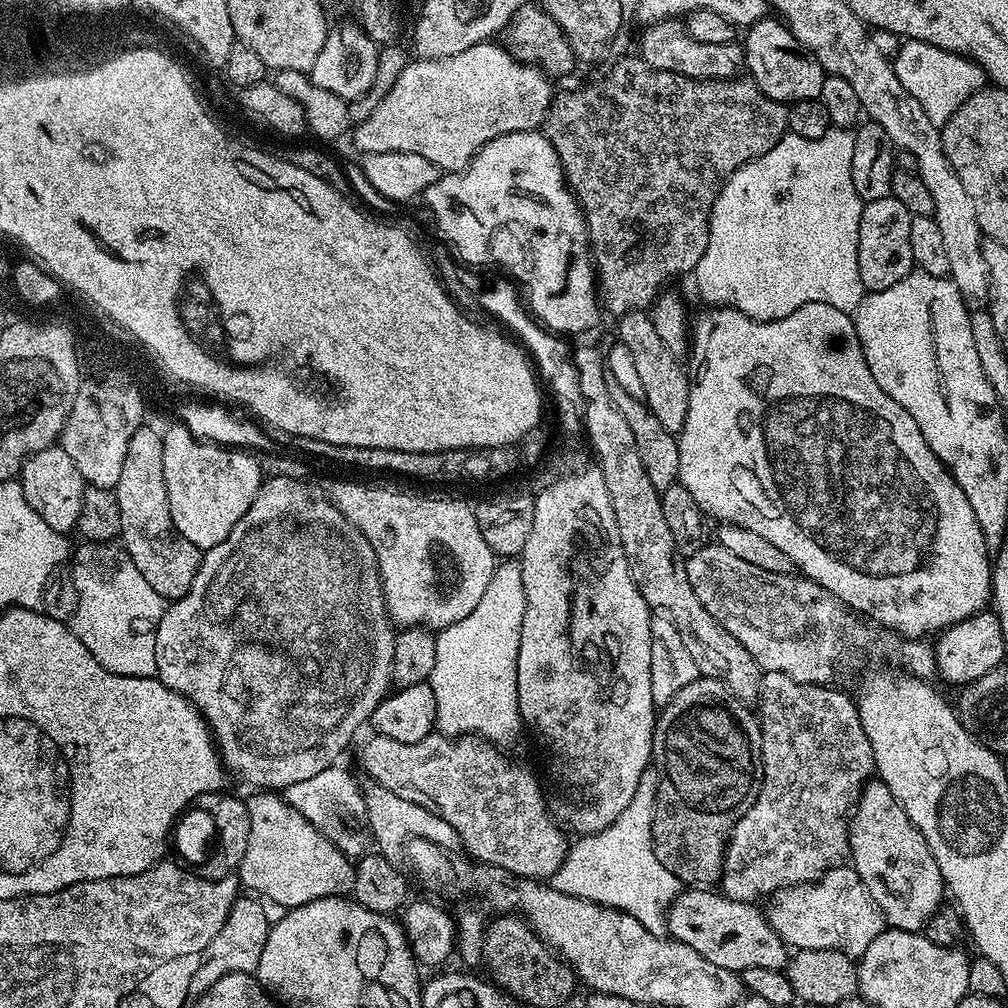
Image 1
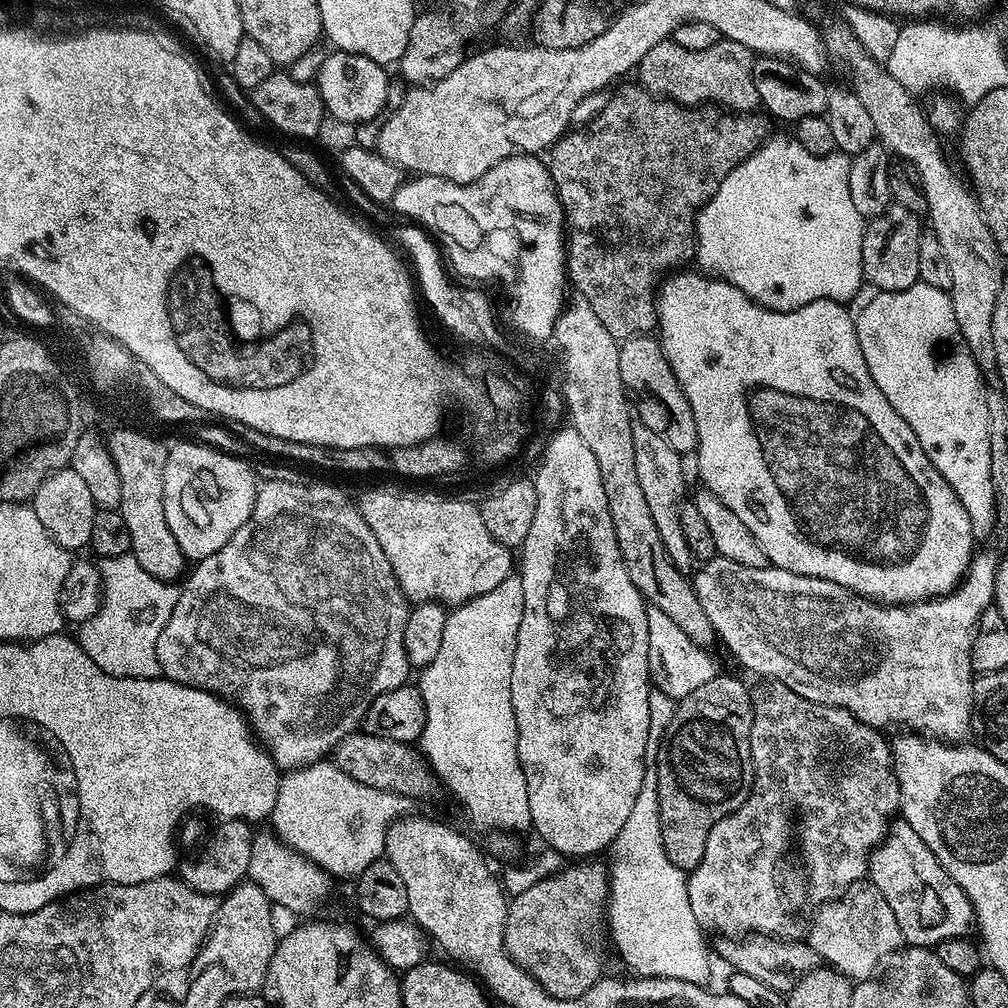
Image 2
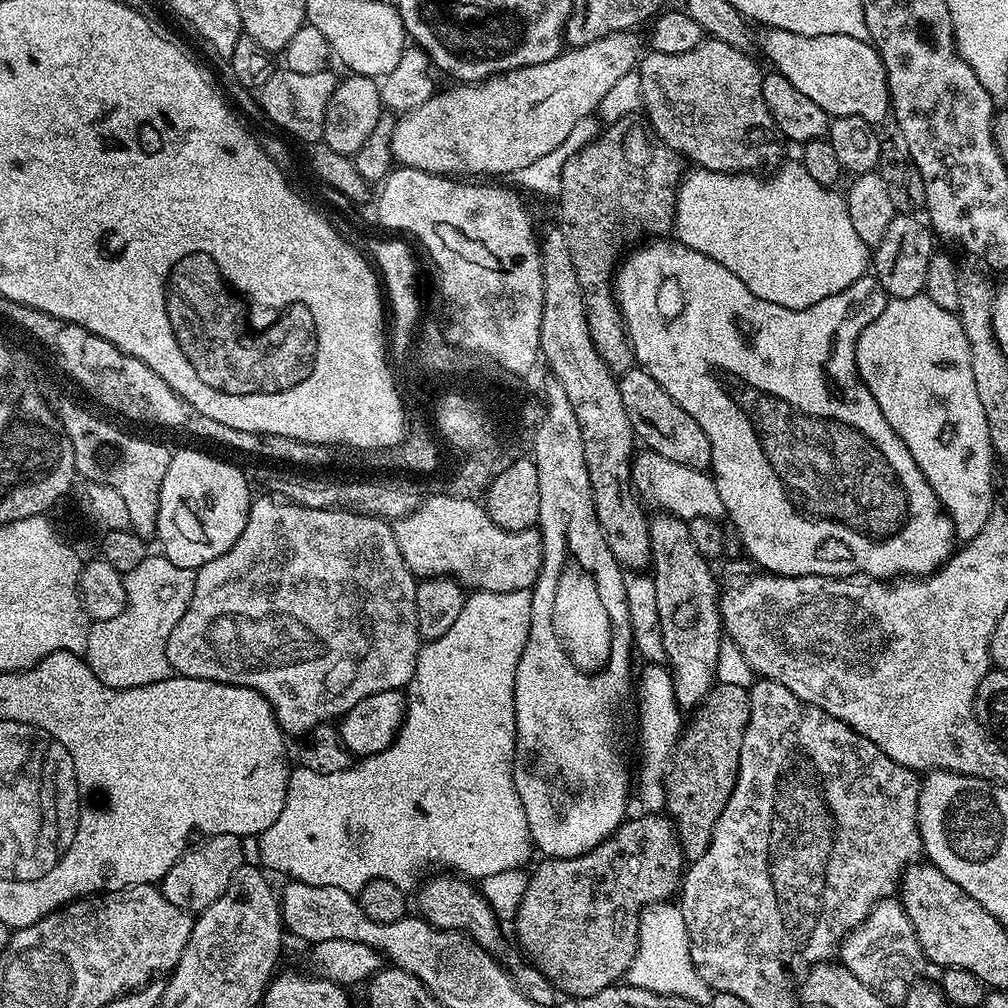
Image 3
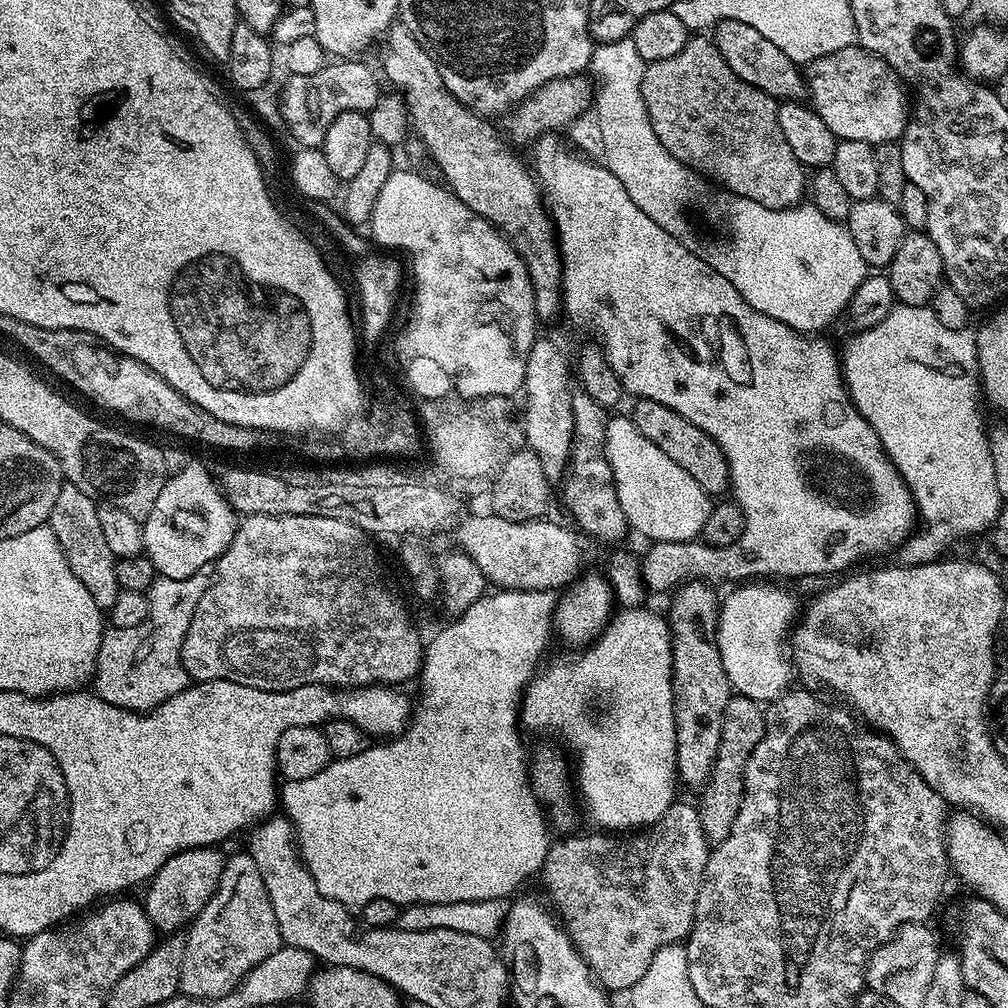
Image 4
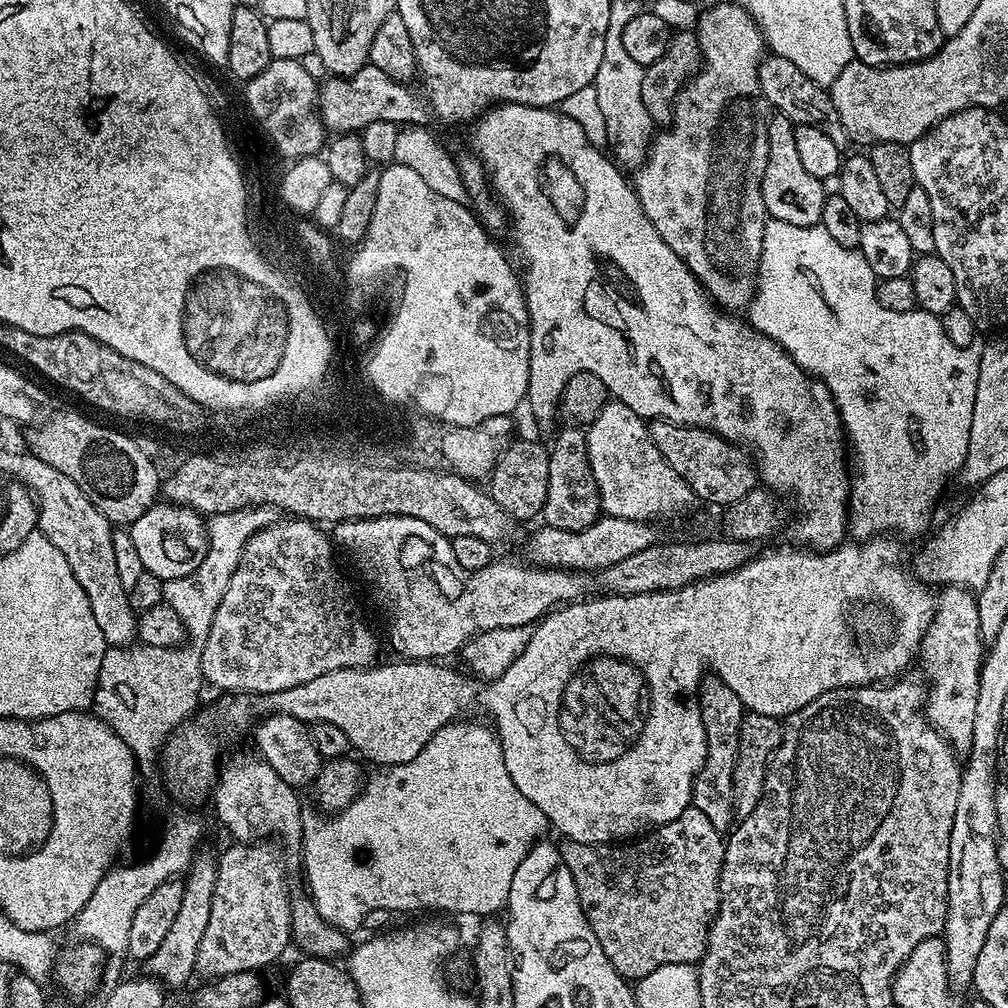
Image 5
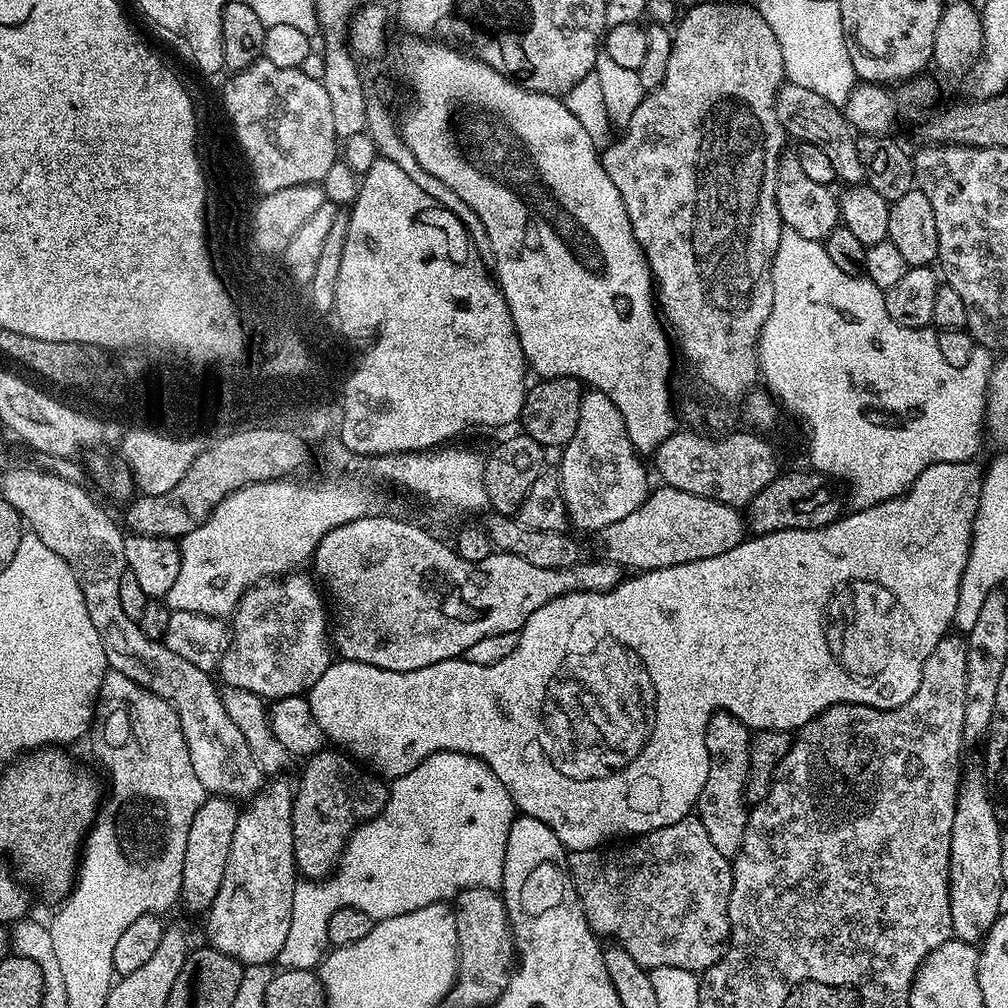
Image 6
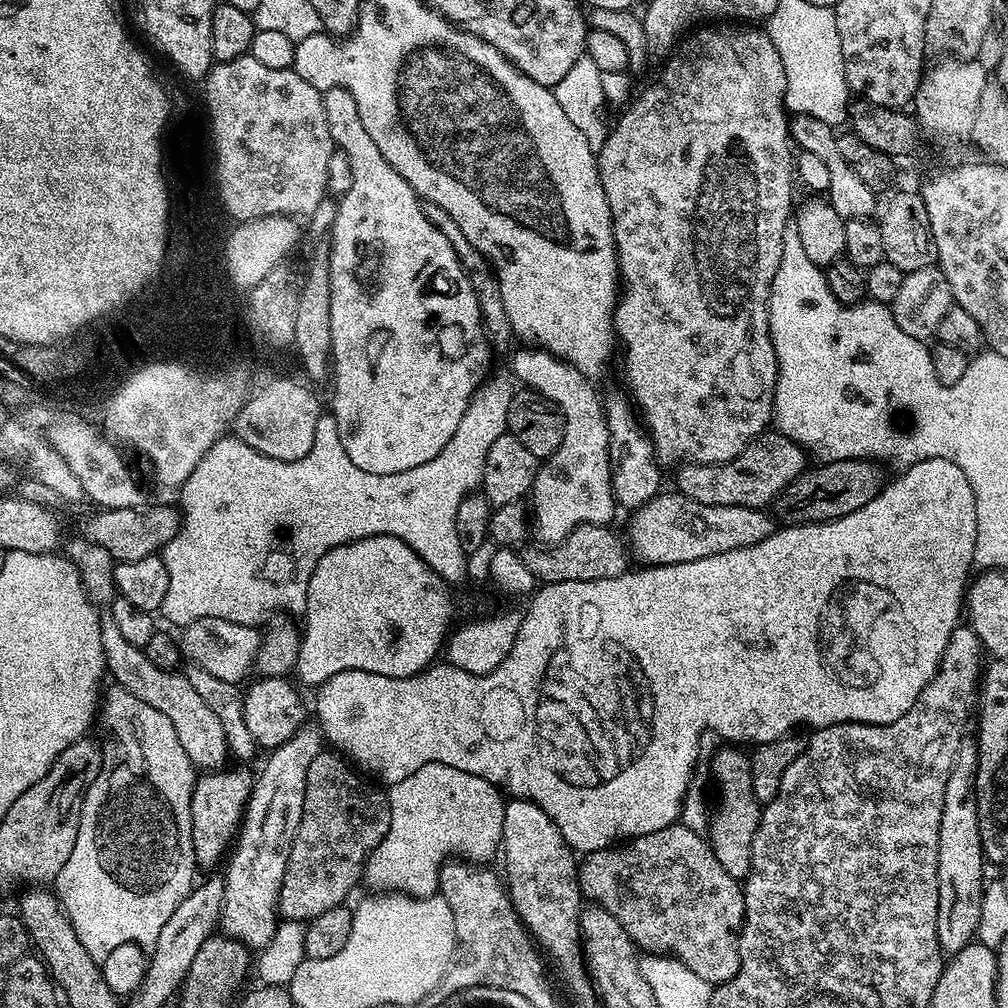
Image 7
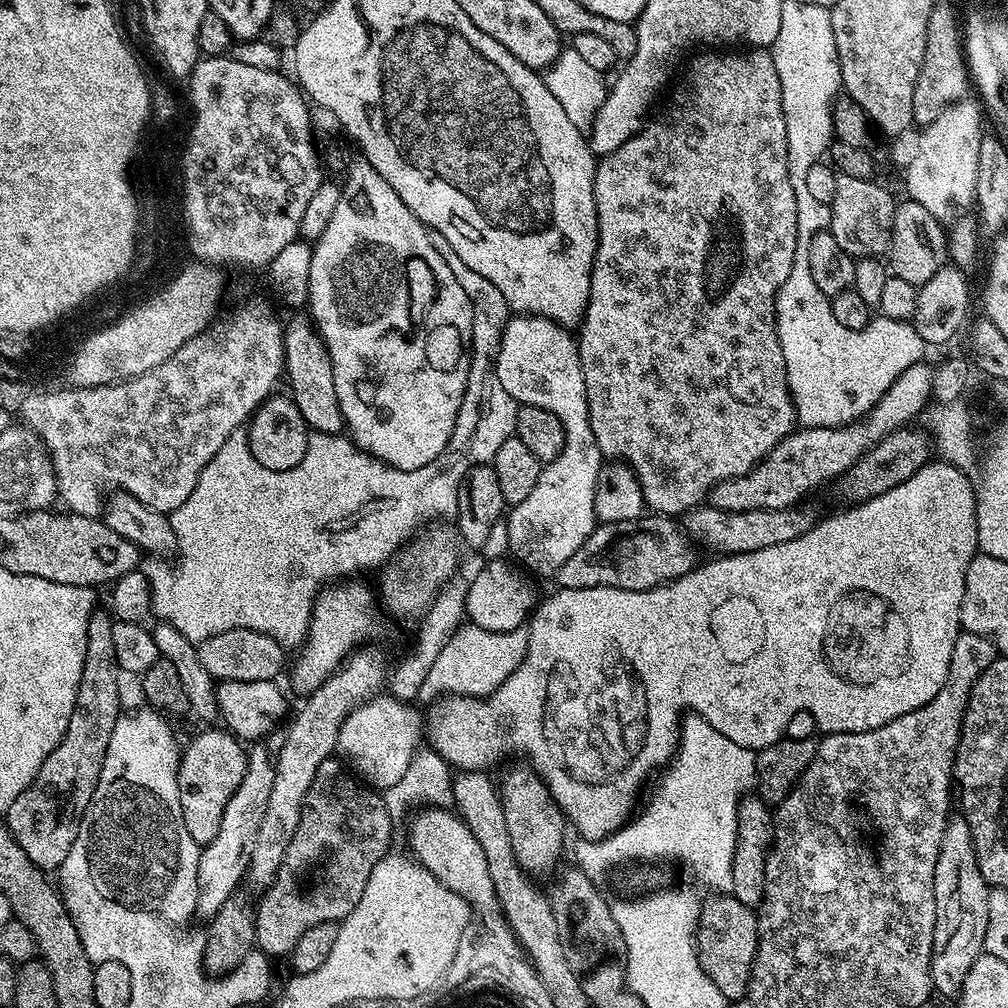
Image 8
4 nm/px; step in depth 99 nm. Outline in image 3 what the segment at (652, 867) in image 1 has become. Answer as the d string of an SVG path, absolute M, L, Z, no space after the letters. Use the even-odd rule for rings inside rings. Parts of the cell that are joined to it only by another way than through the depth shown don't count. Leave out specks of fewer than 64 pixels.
M648 662L643 666L645 668L638 672L638 688L640 684L640 708L644 711L644 756L648 759L648 765L645 766L644 777L640 780L640 800L648 807L649 813L656 814L665 807L666 769L670 764L670 753L680 739L682 709L674 694L671 671L660 662ZM672 902L649 904L640 913L640 945L636 947L636 956L628 968L627 983L634 988L650 990L663 996L681 996L696 1001L697 1005L709 1003L710 989L698 974L690 958L690 942L686 922L679 907Z

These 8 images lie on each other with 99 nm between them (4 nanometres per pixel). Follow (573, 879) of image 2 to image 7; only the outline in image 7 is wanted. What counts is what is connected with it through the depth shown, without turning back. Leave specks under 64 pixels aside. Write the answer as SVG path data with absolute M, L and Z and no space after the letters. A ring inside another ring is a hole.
M677 822L652 834L635 837L631 842L603 848L597 852L589 852L579 861L578 875L583 899L606 909L610 914L614 914L614 918L618 918L618 922L622 922L622 930L626 930L626 934L630 934L630 938L636 943L636 947L641 953L667 954L681 960L687 968L694 970L694 974L698 974L698 978L702 978L702 982L713 986L730 982L738 974L740 969L740 931L744 925L744 890L741 881L730 878L730 874L726 874L722 862L718 862L718 858L712 852L711 843L701 833L688 828L683 822Z

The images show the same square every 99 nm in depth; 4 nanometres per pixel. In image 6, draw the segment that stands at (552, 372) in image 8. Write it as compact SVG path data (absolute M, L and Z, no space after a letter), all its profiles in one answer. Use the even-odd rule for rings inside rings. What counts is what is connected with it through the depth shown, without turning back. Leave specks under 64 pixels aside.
M588 390L581 395L578 430L574 430L574 438L570 438L570 442L564 445L559 456L560 497L564 500L573 529L585 528L592 534L599 533L601 528L610 526L610 522L618 522L626 518L626 514L638 510L638 506L642 506L642 502L648 499L650 483L648 484L648 472L640 461L643 459L627 436L626 422L623 421L618 407L614 406L603 390Z

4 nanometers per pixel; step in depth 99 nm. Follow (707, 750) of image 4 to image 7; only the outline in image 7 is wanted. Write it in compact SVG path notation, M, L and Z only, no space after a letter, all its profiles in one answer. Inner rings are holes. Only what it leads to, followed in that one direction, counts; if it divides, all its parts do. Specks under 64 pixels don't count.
M724 746L712 756L712 776L716 779L716 808L710 812L710 843L712 852L722 862L726 874L738 881L745 881L752 869L752 847L754 846L754 834L760 825L760 813L762 805L760 799L754 794L754 778L752 777L752 762L747 751L743 752L740 746Z

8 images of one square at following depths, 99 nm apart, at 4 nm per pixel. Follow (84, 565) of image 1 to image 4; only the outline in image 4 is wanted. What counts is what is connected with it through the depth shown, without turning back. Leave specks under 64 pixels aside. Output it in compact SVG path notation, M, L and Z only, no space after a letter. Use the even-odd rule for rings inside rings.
M207 571L196 572L181 580L157 578L148 589L146 595L149 606L148 616L140 625L129 628L109 627L102 638L102 646L98 650L98 662L94 673L94 691L106 702L131 712L151 712L162 702L166 702L183 688L187 688L190 677L184 669L180 657L182 642L186 632L190 630L190 622L194 618L194 610L198 610L198 602L202 602L202 594L206 594L210 576Z

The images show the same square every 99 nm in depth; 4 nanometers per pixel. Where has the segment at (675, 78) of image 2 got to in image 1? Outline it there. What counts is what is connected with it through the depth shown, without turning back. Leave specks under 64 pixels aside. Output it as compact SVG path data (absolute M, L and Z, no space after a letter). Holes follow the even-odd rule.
M669 18L660 20L657 24L647 25L640 36L638 55L646 61L649 68L658 72L677 72L680 76L690 76L693 80L730 80L741 71L744 63L744 50L740 46L725 46L722 44L703 44L695 40L688 32L687 27L679 19Z

